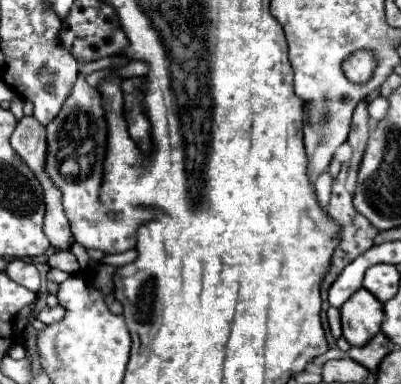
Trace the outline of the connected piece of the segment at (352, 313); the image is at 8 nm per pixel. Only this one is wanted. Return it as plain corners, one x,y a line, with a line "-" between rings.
360,289
340,309
342,335
350,345
366,345
378,331
384,317
384,307
366,289

